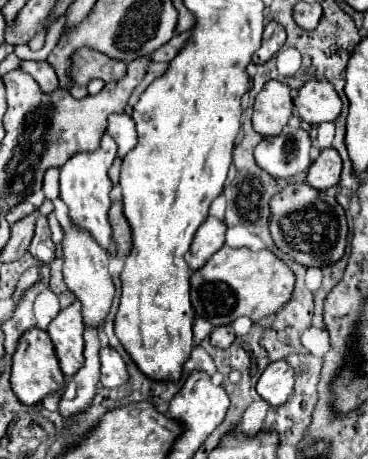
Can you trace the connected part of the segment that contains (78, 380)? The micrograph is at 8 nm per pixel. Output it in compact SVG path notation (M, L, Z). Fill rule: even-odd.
M86 328L84 330L84 358L86 358L86 362L72 376L72 380L68 382L68 386L62 394L60 412L64 416L72 416L90 404L90 400L98 388L98 376L100 376L98 350L100 350L98 330Z

